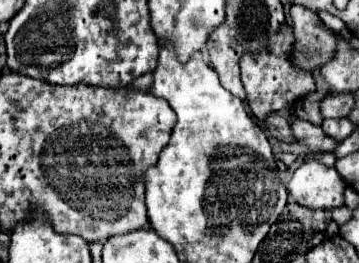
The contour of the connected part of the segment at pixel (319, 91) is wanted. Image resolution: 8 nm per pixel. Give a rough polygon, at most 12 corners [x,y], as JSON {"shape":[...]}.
{"shape":[[320,69],[313,70],[316,92],[296,101],[294,113],[314,125],[324,117],[320,103],[328,95],[328,83]]}

